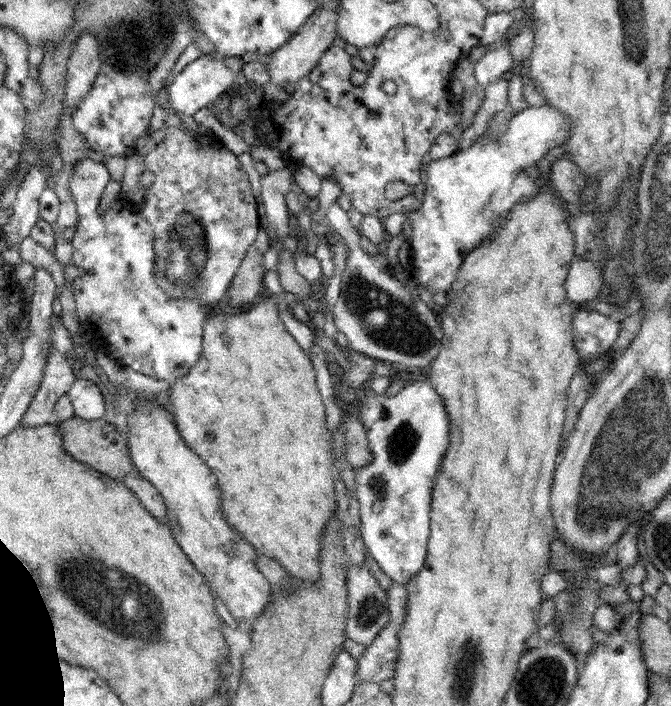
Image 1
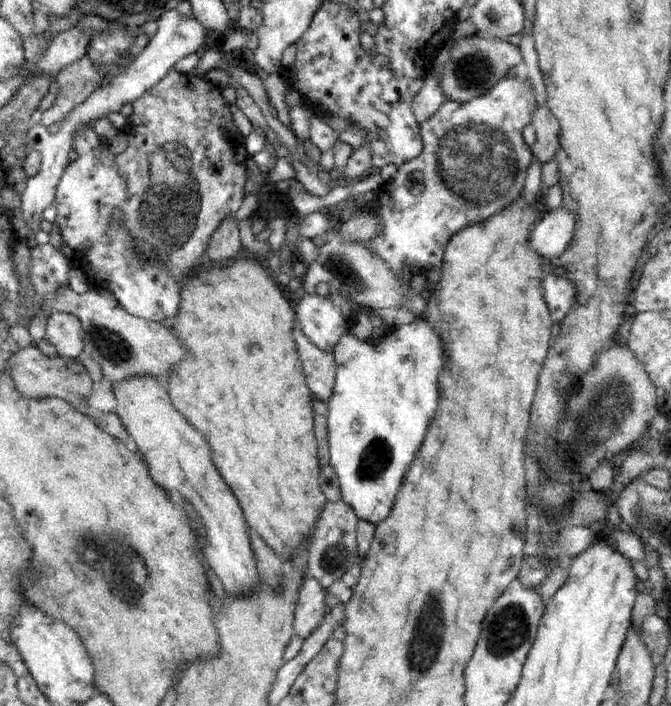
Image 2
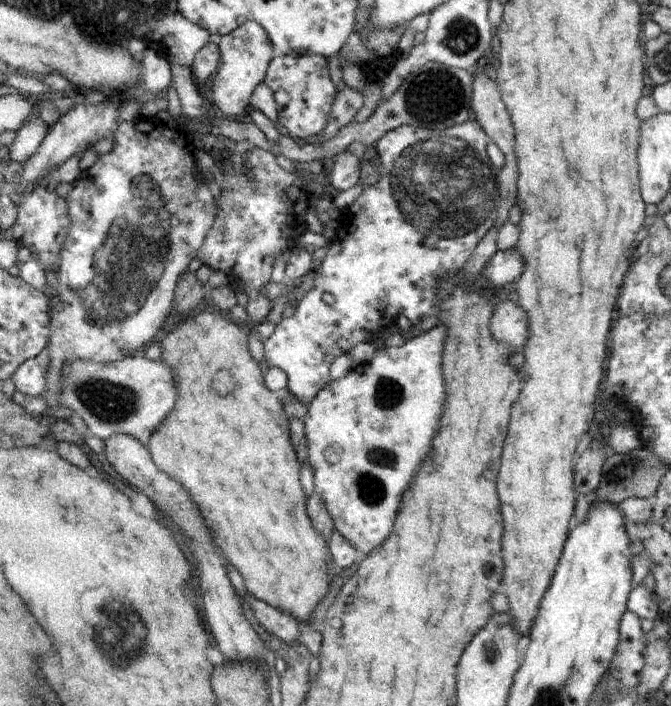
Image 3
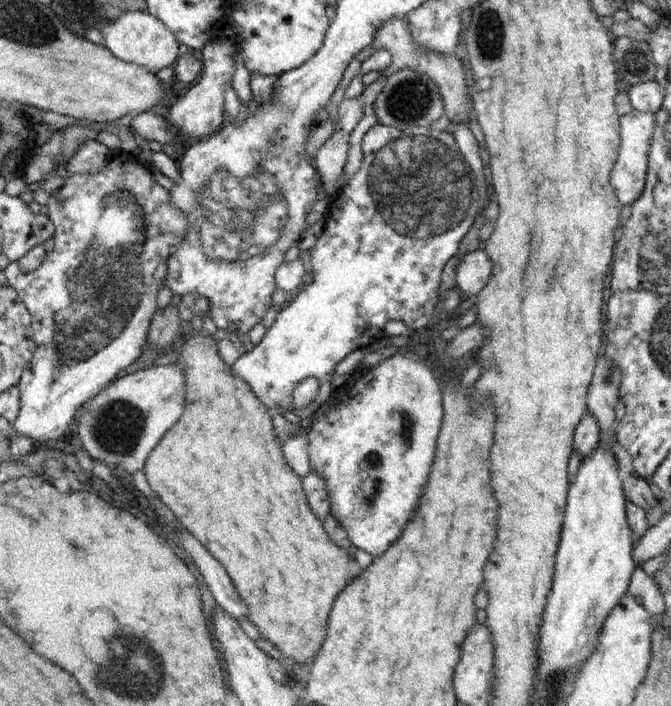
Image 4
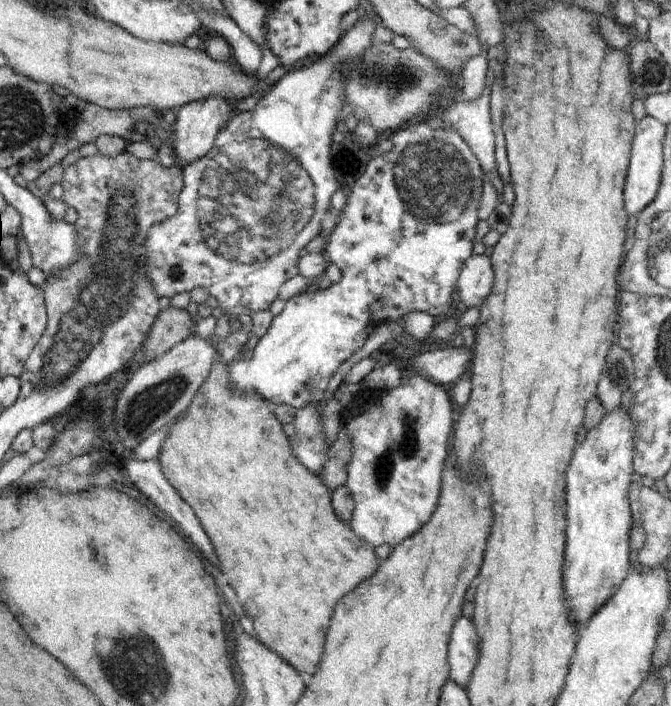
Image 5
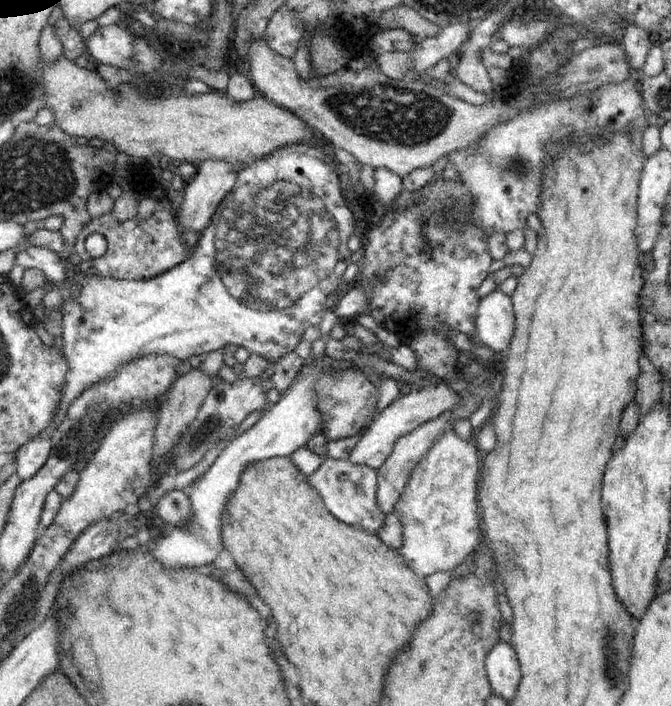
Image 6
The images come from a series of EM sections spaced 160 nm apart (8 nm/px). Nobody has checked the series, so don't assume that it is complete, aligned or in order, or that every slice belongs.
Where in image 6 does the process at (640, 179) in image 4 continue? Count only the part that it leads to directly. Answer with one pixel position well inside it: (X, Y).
(659, 172)

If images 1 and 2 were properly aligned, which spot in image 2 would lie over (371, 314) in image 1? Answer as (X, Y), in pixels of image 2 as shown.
(357, 265)

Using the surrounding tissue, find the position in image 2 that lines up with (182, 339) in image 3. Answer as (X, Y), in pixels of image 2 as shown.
(208, 302)

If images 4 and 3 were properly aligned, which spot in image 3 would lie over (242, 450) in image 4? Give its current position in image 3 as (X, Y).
(250, 439)

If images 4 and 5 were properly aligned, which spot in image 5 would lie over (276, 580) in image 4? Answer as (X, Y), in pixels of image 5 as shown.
(278, 571)

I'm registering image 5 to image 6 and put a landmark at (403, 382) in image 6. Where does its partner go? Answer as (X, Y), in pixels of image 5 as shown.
(371, 344)

